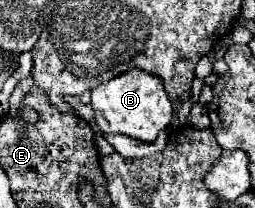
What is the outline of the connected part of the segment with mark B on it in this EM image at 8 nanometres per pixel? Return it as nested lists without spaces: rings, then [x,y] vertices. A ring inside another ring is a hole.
[[[128,70],[98,88],[92,90],[92,102],[96,112],[96,128],[104,134],[126,134],[144,142],[154,142],[160,130],[172,120],[172,102],[164,92],[164,82],[158,76],[146,74],[144,70]]]

